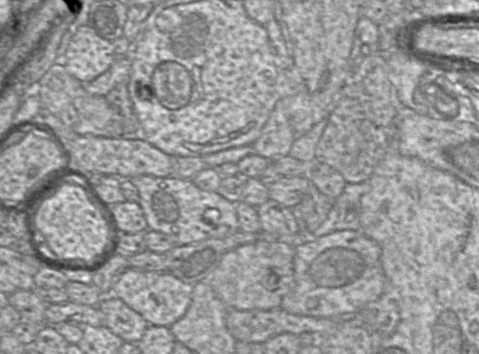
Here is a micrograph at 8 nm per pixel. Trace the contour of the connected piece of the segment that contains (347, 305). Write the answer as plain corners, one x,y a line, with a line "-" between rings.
342,230
336,231
322,237
316,238
313,241
306,242
304,244
298,245
295,247
295,256
294,256
294,282
292,289
283,297
280,309
287,311
291,314
317,317
317,318
331,318
338,317
341,315
348,315
353,313
366,305
367,303
377,300
384,292
386,279
385,274
381,265
381,248
380,246
371,238
367,237
360,230

